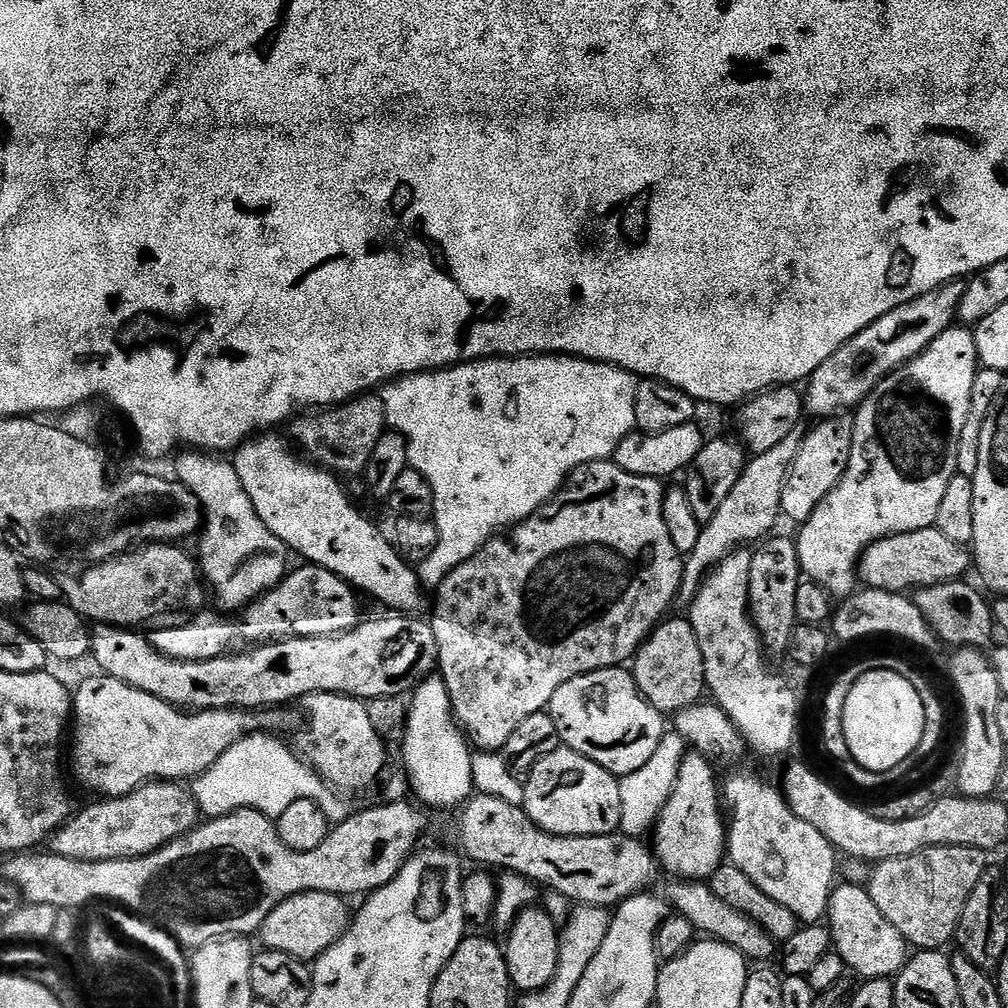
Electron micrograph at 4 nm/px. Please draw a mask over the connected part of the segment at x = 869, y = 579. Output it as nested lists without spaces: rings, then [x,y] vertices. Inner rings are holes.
[[[923,528],[906,534],[894,534],[875,540],[860,555],[858,580],[864,588],[883,592],[911,593],[913,590],[948,584],[970,572],[970,552],[967,547],[946,538],[935,528]],[[912,588],[912,589],[911,589]]]

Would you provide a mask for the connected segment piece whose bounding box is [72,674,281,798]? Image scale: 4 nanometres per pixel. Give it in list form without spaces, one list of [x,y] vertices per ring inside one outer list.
[[[95,674],[96,676],[92,676],[89,680],[84,680],[80,684],[80,689],[75,689],[74,692],[74,732],[76,728],[76,745],[72,748],[72,768],[76,771],[76,780],[78,783],[81,784],[84,788],[89,788],[92,792],[97,792],[97,797],[100,798],[115,798],[117,796],[129,796],[135,788],[143,788],[145,784],[149,782],[188,782],[191,781],[193,778],[200,776],[209,768],[210,766],[214,766],[214,762],[218,762],[218,758],[222,758],[222,754],[226,754],[226,750],[230,750],[230,746],[234,746],[238,743],[238,741],[245,739],[249,734],[255,733],[252,732],[255,728],[276,728],[280,724],[280,712],[276,710],[268,711],[268,710],[245,710],[242,708],[215,708],[214,710],[206,710],[205,712],[192,712],[189,714],[187,711],[175,708],[173,704],[167,704],[165,700],[159,700],[158,698],[154,698],[154,694],[146,694],[142,690],[138,690],[137,688],[131,688],[129,684],[123,684],[122,682],[118,682],[114,678],[110,678],[109,676],[105,676],[103,674]]]

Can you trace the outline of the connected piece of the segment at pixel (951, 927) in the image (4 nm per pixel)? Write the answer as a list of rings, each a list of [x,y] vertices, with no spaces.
[[[946,845],[940,848],[923,849],[908,857],[896,857],[883,860],[871,870],[872,881],[866,884],[870,898],[874,898],[874,906],[886,914],[886,922],[903,934],[904,939],[916,950],[940,950],[953,943],[956,927],[962,918],[962,906],[966,906],[966,898],[970,898],[970,890],[978,886],[978,878],[982,878],[984,869],[989,867],[990,860],[982,849],[964,848],[962,845]]]

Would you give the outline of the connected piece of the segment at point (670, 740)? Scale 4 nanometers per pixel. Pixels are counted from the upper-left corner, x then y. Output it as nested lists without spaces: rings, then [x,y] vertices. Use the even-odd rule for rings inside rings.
[[[665,731],[662,742],[659,743],[650,761],[634,774],[628,774],[619,779],[619,798],[622,803],[619,831],[625,836],[644,838],[655,829],[659,814],[673,792],[678,766],[681,765],[687,750],[687,744],[676,731]]]

